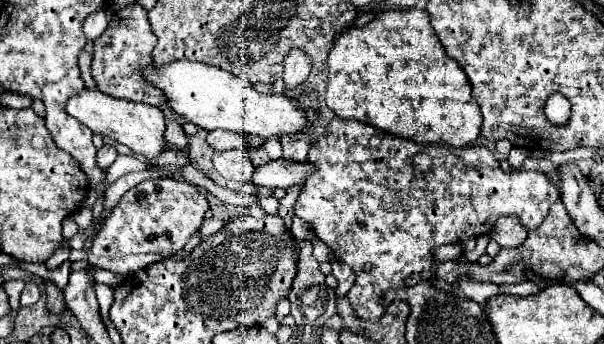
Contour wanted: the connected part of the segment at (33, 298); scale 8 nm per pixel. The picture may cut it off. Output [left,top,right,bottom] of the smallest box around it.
[20,280,40,306]

